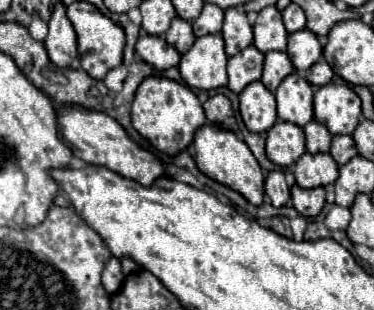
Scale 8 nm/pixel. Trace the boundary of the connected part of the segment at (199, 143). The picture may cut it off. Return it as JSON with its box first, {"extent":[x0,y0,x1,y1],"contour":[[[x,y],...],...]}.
{"extent":[195,125,265,205],"contour":[[[203,125],[197,133],[195,133],[195,161],[197,167],[211,179],[239,191],[249,203],[253,205],[261,205],[263,203],[263,181],[265,181],[265,173],[259,167],[257,159],[253,157],[253,153],[249,151],[249,147],[245,145],[245,141],[241,141],[233,131],[223,129],[223,125]]]}

